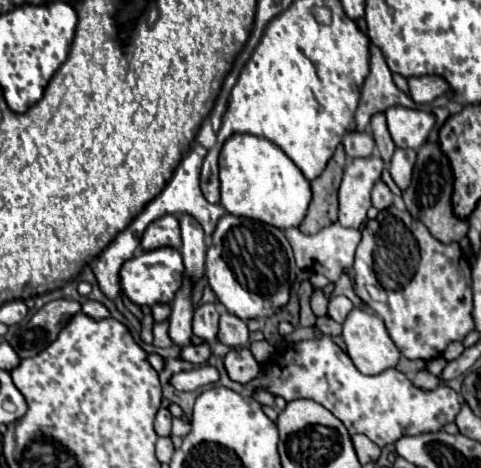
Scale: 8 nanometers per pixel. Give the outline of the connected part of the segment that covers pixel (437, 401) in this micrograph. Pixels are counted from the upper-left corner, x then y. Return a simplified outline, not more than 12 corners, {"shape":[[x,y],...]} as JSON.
{"shape":[[331,336],[287,346],[249,388],[309,398],[377,446],[439,432],[441,384],[361,374]]}

